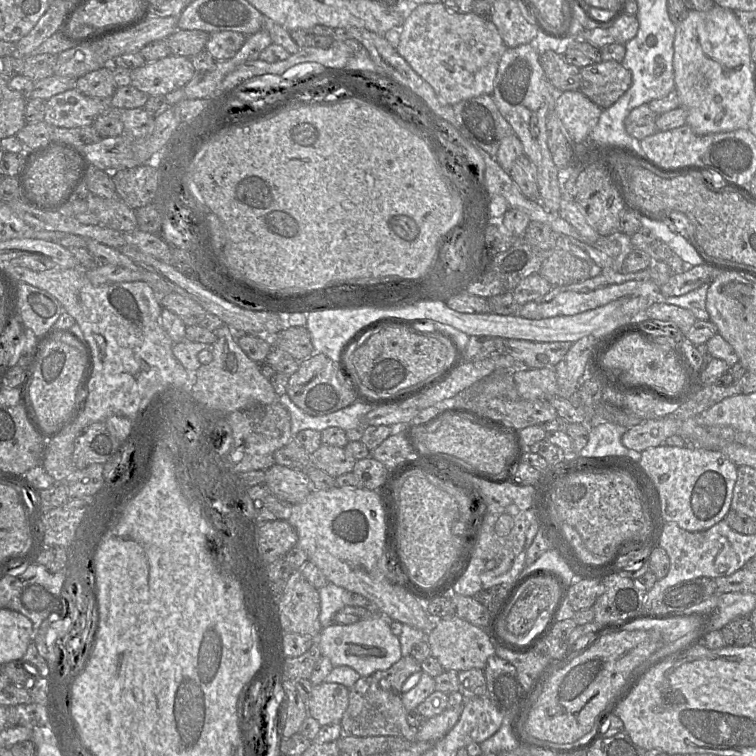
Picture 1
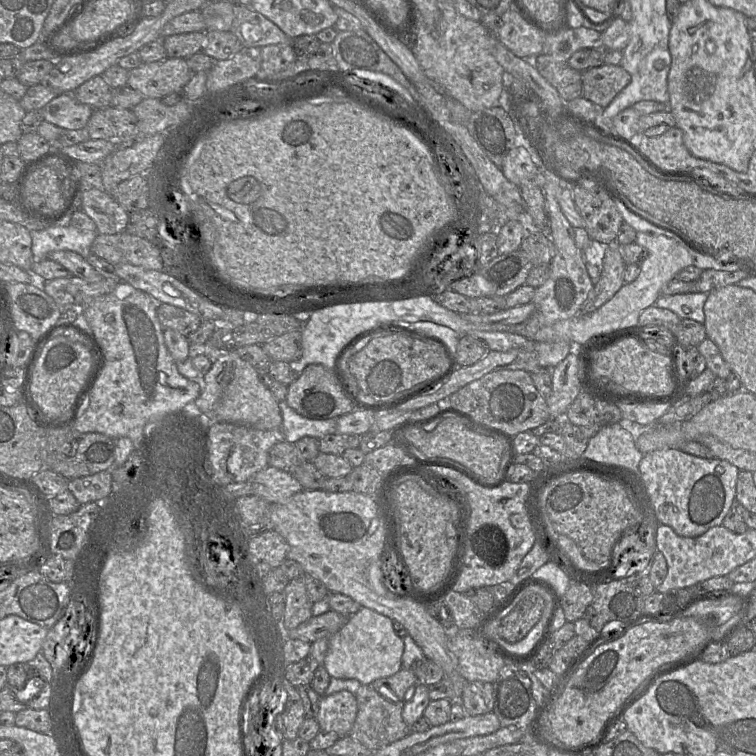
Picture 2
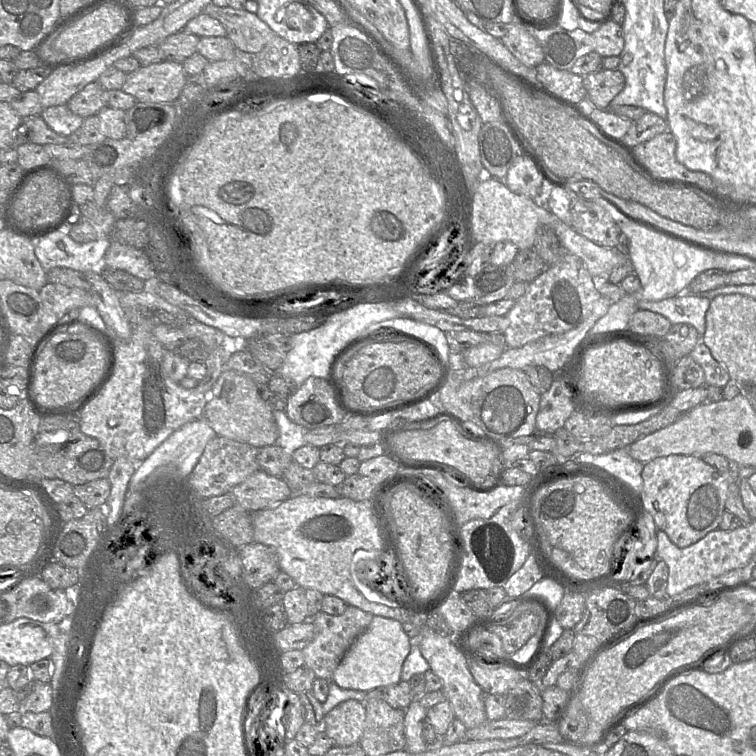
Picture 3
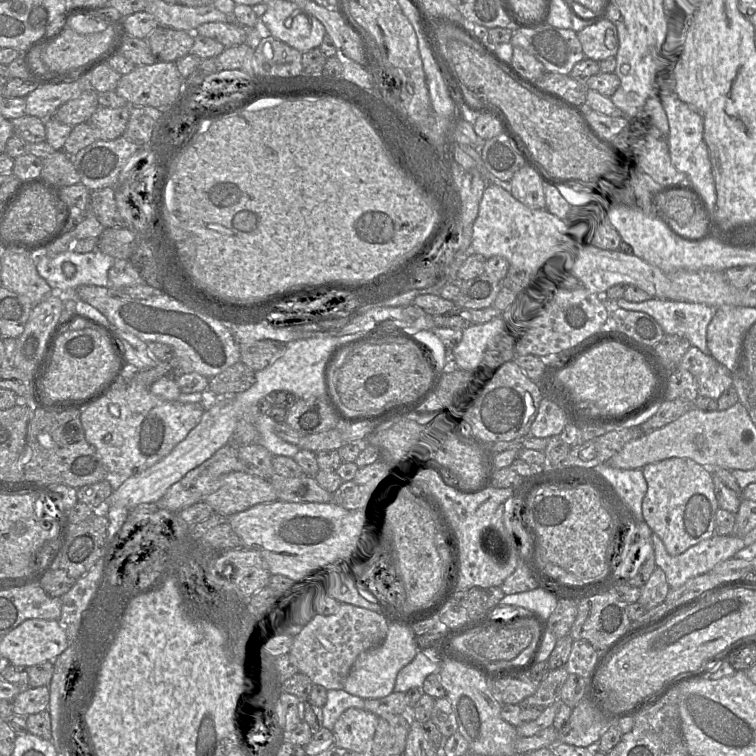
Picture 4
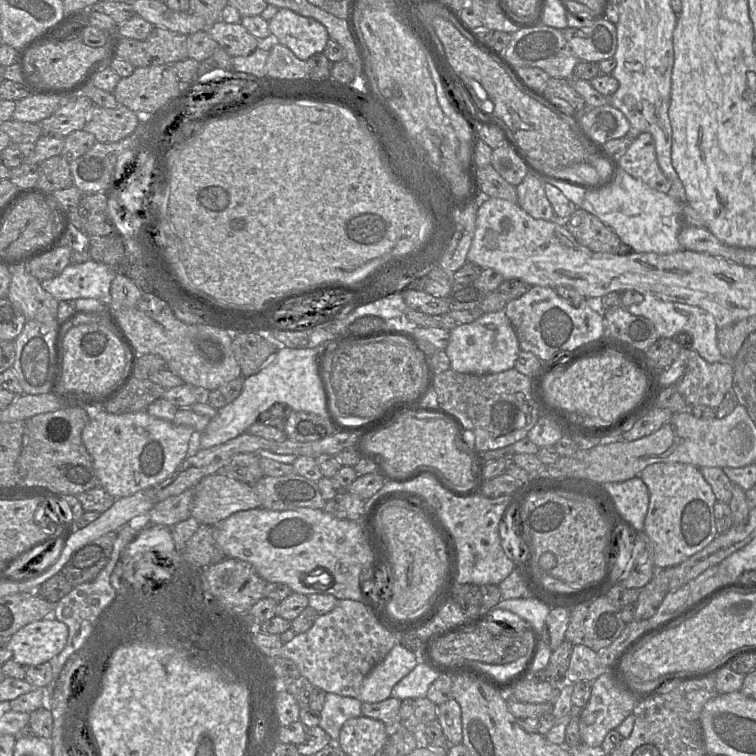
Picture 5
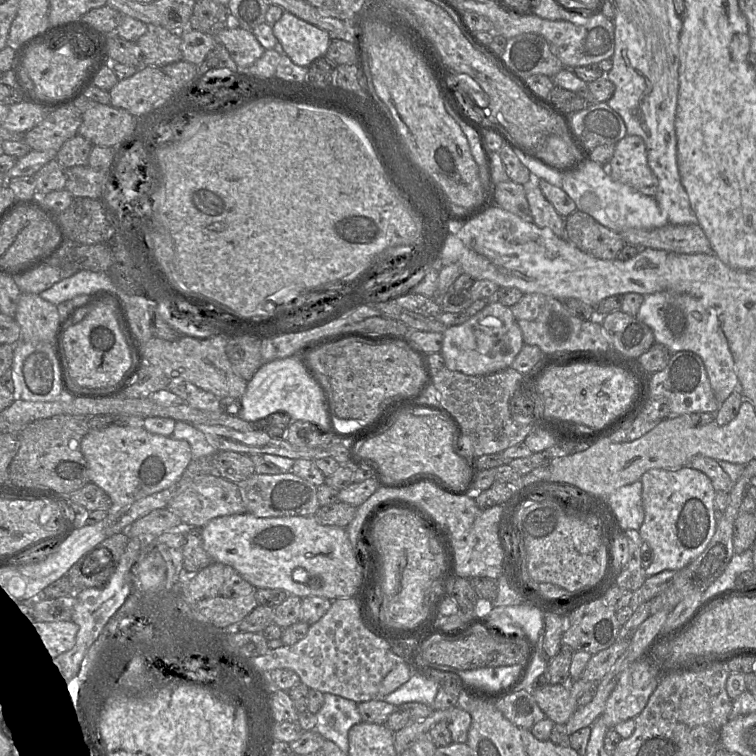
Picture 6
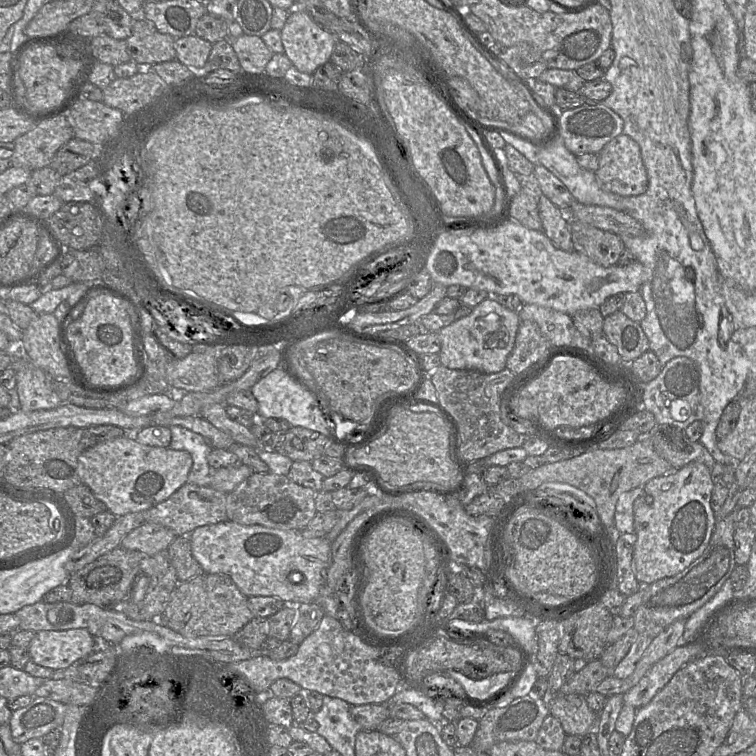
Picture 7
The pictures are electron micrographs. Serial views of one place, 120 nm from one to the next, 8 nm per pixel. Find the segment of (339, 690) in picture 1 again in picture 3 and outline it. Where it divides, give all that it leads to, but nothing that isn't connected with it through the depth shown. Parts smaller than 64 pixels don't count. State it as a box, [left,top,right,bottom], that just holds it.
[324,699,365,746]

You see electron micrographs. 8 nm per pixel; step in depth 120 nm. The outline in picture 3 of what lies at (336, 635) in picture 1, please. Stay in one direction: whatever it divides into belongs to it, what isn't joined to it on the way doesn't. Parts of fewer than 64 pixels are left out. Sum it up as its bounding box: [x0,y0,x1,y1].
[332,615,411,692]

